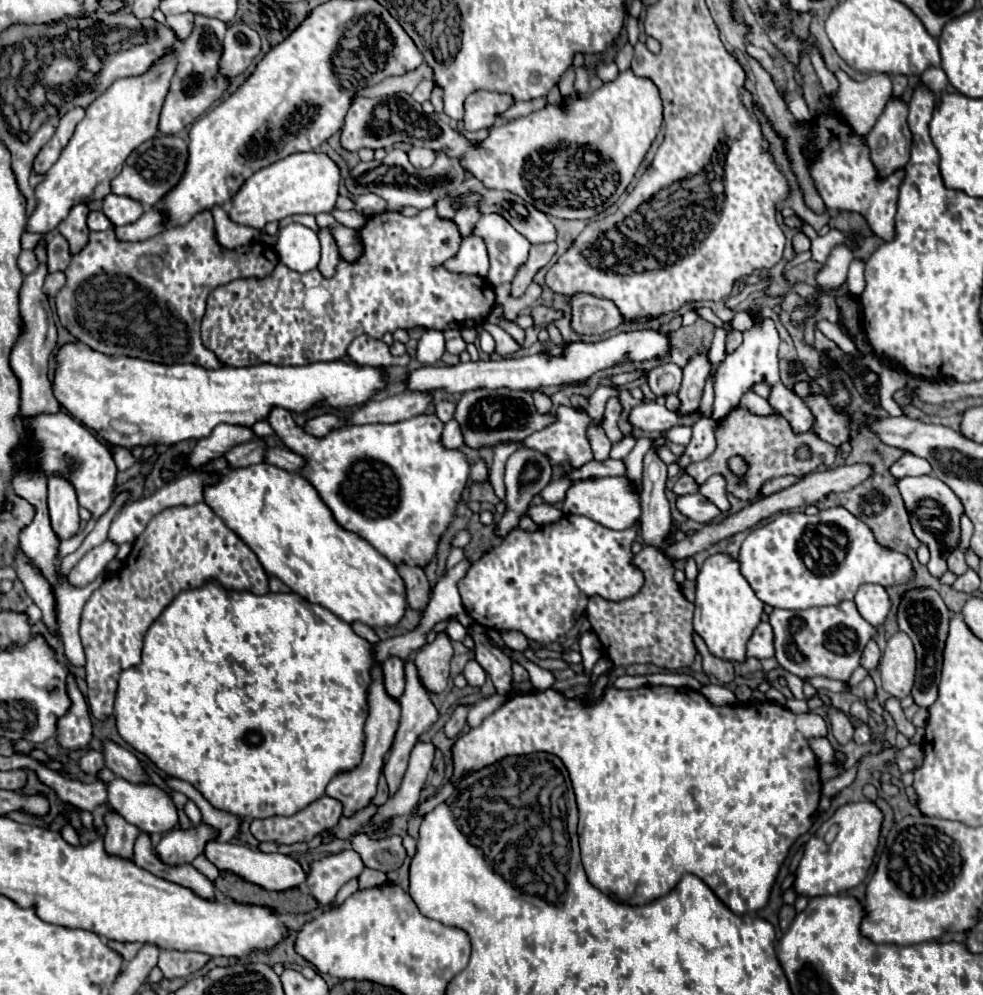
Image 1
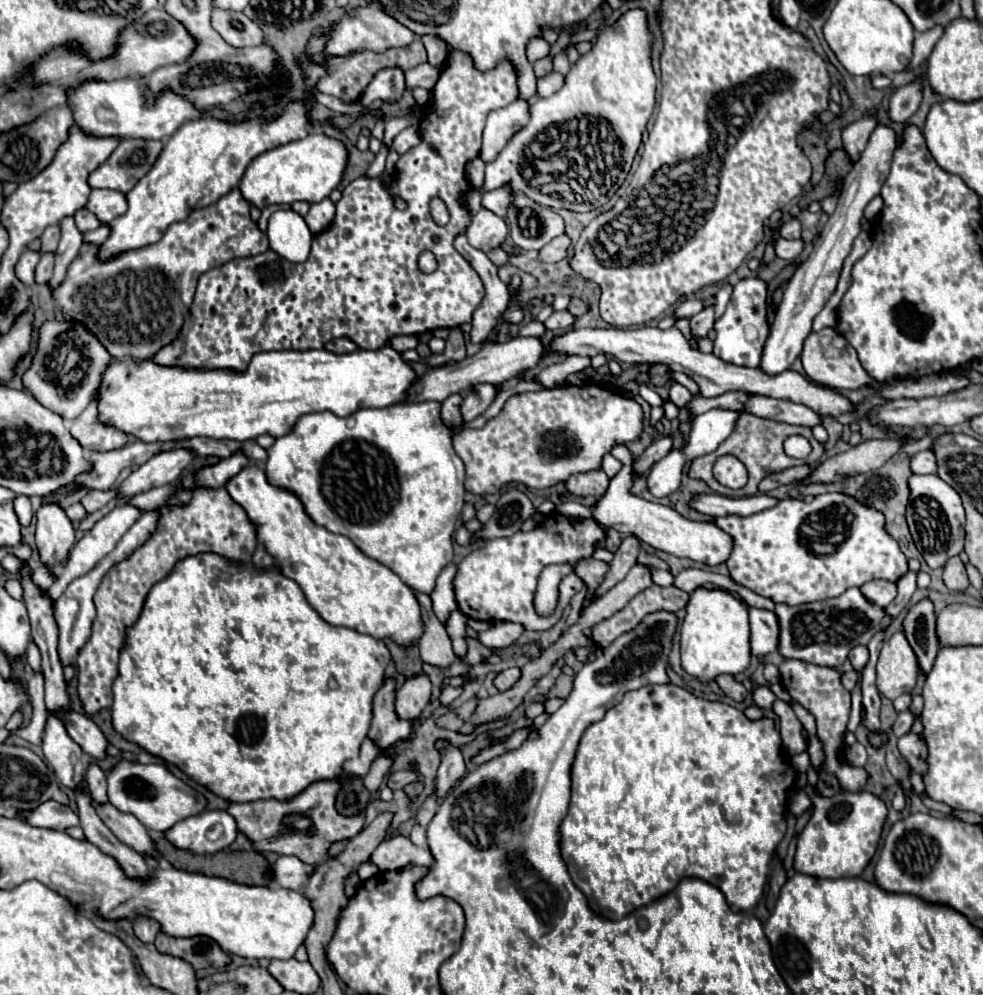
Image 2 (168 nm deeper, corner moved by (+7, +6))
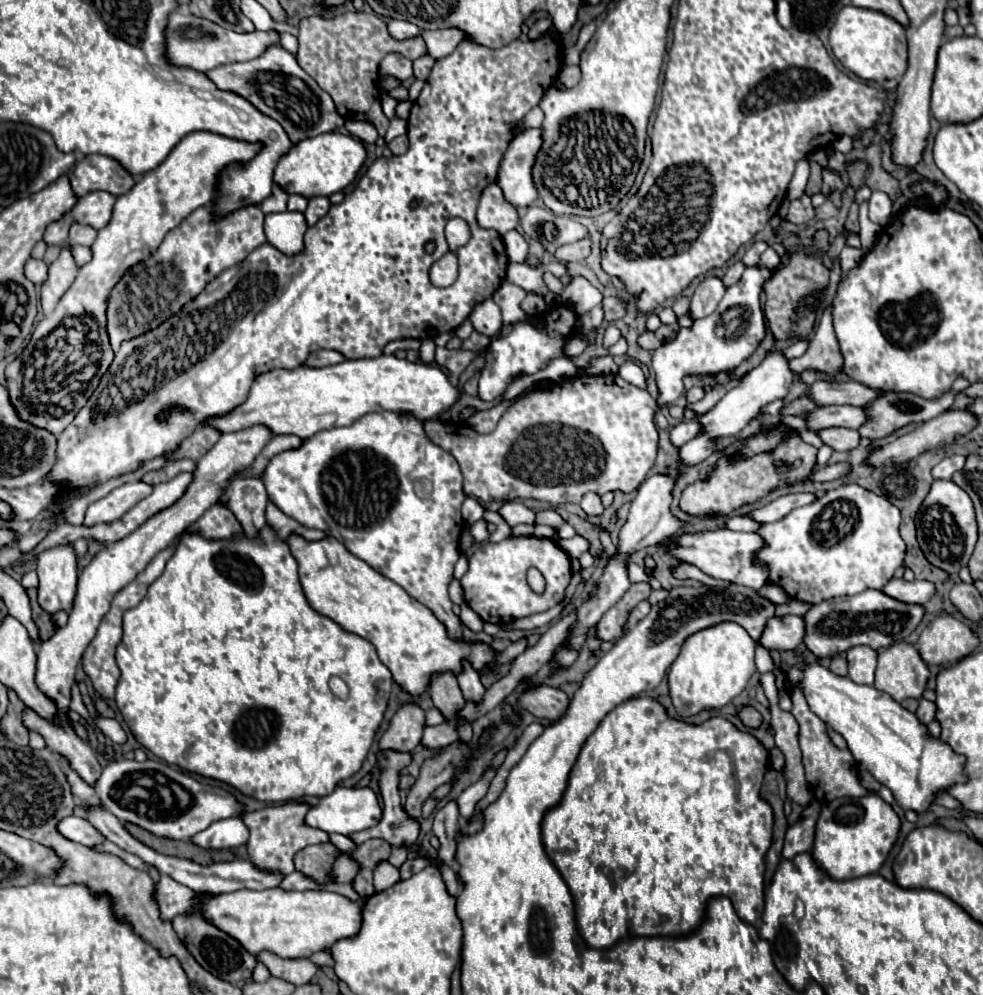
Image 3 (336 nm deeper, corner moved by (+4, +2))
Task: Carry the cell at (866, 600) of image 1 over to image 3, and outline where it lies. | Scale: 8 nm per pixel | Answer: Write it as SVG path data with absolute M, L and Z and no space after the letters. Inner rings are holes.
M892 578L884 588L882 592L898 602L904 602L904 604L924 604L926 600L932 598L934 594L934 584L932 582L926 582L926 580L914 580L914 582L906 582L906 580L898 580L898 578Z

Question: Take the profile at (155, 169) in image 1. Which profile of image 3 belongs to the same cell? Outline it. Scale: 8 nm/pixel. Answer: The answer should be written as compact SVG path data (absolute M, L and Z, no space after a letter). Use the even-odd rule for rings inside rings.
M88 154L78 158L70 182L76 196L86 196L94 190L104 190L114 196L122 196L136 184L136 176L110 156Z

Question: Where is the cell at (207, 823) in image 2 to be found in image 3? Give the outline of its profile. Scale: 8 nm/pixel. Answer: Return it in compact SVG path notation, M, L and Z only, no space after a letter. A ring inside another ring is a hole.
M222 818L212 822L206 830L192 836L192 842L200 848L212 848L212 850L226 850L246 844L248 840L248 828L242 824L240 818Z

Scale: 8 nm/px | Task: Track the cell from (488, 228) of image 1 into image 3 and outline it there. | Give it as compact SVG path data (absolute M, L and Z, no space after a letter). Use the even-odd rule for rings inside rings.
M526 130L510 142L500 162L496 184L514 208L526 208L538 198L530 172L536 150L540 150L540 130Z

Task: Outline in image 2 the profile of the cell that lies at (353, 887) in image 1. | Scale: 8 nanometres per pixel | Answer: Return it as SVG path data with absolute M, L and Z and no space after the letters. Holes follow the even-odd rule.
M397 834L393 838L383 840L369 860L381 872L387 872L387 870L401 870L409 864L421 864L429 868L433 864L433 854L429 852L429 848L419 848L409 838Z

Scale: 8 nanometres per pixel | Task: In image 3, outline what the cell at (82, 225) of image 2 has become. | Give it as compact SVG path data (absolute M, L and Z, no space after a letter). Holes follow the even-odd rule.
M74 222L70 228L70 244L84 244L84 246L92 246L92 242L96 240L96 230L92 226L84 226Z

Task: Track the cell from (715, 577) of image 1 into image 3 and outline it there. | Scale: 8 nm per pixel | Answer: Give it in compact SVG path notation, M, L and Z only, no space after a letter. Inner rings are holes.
M720 622L688 636L668 672L670 696L680 716L686 718L704 708L722 708L732 702L756 672L754 650L752 636L736 622Z

